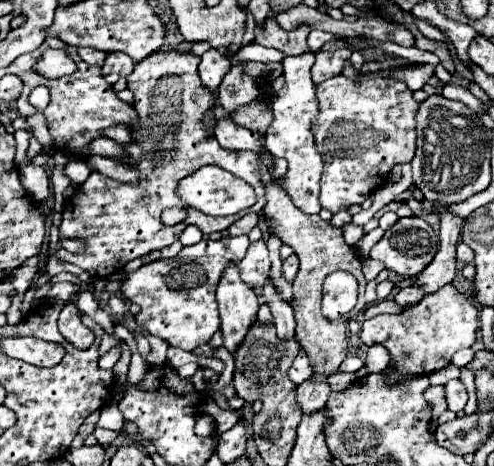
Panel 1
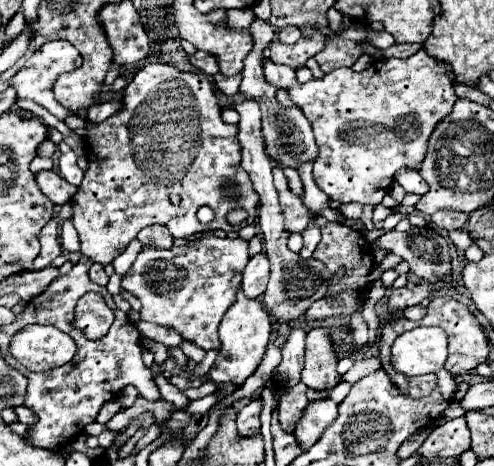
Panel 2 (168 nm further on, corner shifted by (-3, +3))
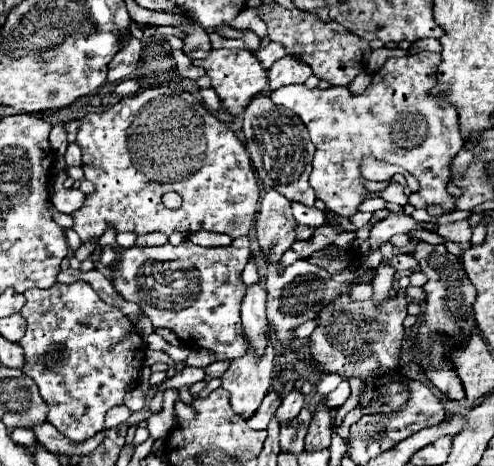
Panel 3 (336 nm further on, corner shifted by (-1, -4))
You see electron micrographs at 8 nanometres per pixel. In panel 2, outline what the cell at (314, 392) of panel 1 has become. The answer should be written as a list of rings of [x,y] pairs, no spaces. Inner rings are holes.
[[[323,398],[323,400],[309,402],[295,424],[295,436],[301,442],[301,448],[303,450],[311,448],[311,444],[319,440],[319,432],[323,432],[323,428],[331,424],[335,416],[337,416],[337,404],[333,400]]]

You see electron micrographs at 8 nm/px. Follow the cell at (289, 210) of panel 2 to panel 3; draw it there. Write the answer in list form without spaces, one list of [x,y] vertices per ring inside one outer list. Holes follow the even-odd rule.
[[[267,191],[261,199],[255,231],[267,263],[277,263],[295,243],[291,203],[277,191]]]

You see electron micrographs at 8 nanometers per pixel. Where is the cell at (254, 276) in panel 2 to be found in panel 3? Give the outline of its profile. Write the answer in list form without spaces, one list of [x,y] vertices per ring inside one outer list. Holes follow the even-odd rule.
[[[261,283],[247,287],[247,295],[241,305],[243,331],[249,339],[249,345],[255,349],[257,357],[261,357],[269,345],[269,321],[265,315],[265,289]]]

